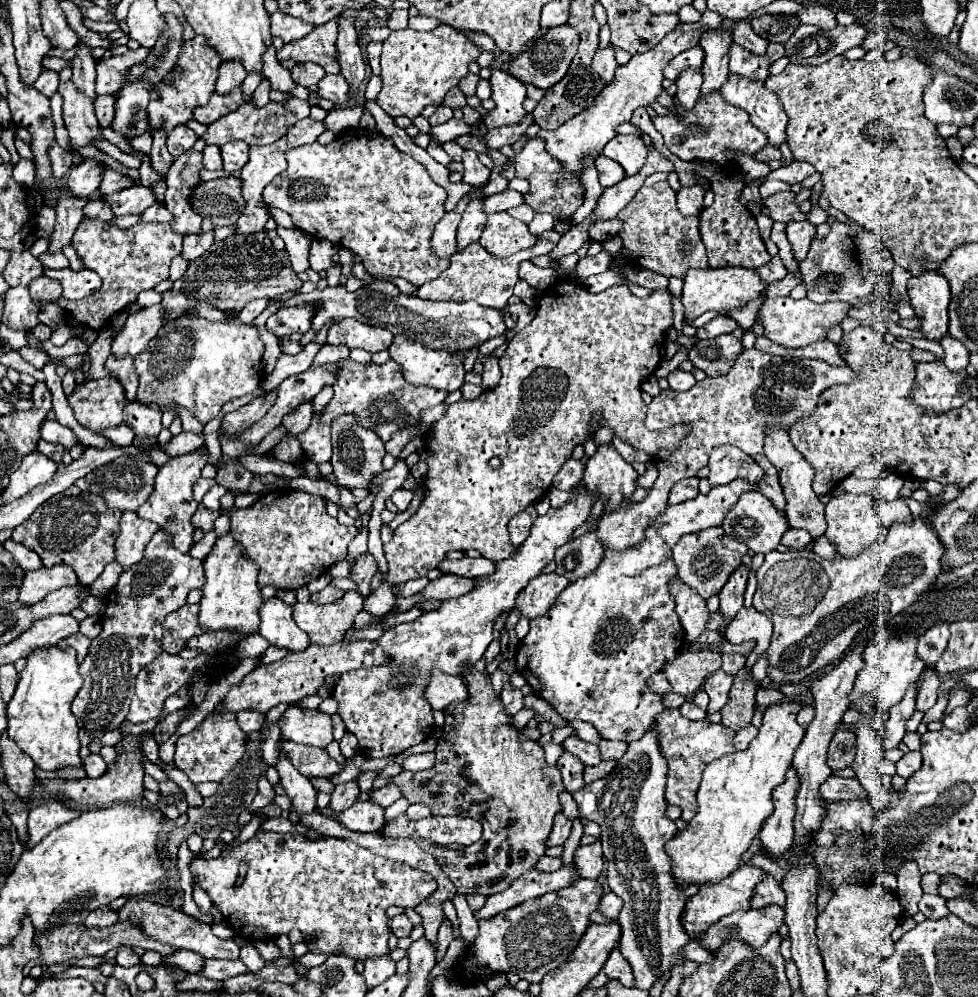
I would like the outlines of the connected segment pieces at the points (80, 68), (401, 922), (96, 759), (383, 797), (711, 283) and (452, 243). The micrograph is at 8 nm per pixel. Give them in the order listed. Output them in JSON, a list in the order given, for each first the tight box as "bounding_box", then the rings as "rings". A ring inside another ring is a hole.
[{"bounding_box":[72,40,96,102],"rings":[[[80,40],[78,42],[80,50],[78,50],[78,56],[74,58],[74,64],[72,64],[72,84],[84,92],[92,102],[96,100],[96,60],[92,58],[90,54],[90,48]]]},{"bounding_box":[390,914,412,938],"rings":[[[398,914],[398,916],[394,916],[394,918],[390,920],[390,930],[392,930],[398,938],[408,936],[410,930],[412,930],[412,922],[408,920],[406,914]]]},{"bounding_box":[84,754,106,778],"rings":[[[88,754],[84,758],[84,770],[86,770],[86,776],[98,778],[100,774],[106,772],[106,764],[104,764],[104,760],[102,760],[100,754]]]},{"bounding_box":[370,784,400,808],"rings":[[[386,784],[384,788],[378,788],[370,794],[370,802],[376,802],[378,806],[384,806],[384,808],[394,804],[398,798],[400,798],[400,790],[392,784]]]},{"bounding_box":[682,268,766,320],"rings":[[[690,268],[684,276],[684,288],[682,288],[682,304],[686,310],[686,320],[692,320],[704,314],[706,310],[726,314],[730,310],[742,308],[750,300],[758,298],[764,286],[766,284],[760,280],[758,272],[748,268],[704,268],[704,270]]]},{"bounding_box":[432,192,484,258],"rings":[[[472,192],[468,194],[466,198],[460,200],[460,204],[444,214],[444,218],[436,224],[434,228],[434,234],[432,234],[432,254],[436,254],[438,258],[450,258],[454,252],[456,252],[456,228],[458,228],[458,222],[464,214],[464,208],[468,204],[470,198],[476,198],[476,196],[484,196],[482,192]]]}]

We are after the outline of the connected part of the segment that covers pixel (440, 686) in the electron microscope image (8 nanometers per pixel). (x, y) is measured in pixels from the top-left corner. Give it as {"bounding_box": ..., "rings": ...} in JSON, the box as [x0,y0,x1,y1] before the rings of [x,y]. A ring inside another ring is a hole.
{"bounding_box":[424,670,468,710],"rings":[[[438,670],[432,674],[432,682],[428,684],[428,690],[424,694],[428,702],[434,706],[434,710],[444,710],[454,702],[468,700],[468,686],[462,678],[440,674]]]}

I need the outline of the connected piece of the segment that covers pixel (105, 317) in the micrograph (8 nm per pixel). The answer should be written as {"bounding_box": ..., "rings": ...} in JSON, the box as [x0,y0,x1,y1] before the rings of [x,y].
{"bounding_box":[56,220,182,330],"rings":[[[86,220],[80,222],[72,238],[72,246],[84,260],[86,268],[102,276],[102,288],[96,292],[96,296],[82,298],[78,302],[68,302],[66,298],[60,298],[56,302],[66,310],[66,316],[74,318],[78,324],[100,330],[108,326],[110,318],[116,312],[134,304],[142,290],[154,288],[158,282],[168,278],[172,258],[180,254],[182,236],[176,236],[176,232],[172,232],[172,228],[164,222],[136,224],[128,230],[120,230],[110,222]]]}

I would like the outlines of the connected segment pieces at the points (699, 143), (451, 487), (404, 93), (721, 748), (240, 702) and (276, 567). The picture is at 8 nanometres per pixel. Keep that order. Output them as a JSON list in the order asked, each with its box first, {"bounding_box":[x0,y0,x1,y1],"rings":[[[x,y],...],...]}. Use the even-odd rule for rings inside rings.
[{"bounding_box":[652,92,766,164],"rings":[[[720,92],[716,94],[708,94],[708,98],[700,100],[696,104],[696,108],[692,108],[692,112],[682,112],[684,120],[678,120],[676,114],[670,114],[666,118],[656,116],[652,118],[656,130],[664,136],[664,142],[668,146],[668,150],[672,154],[676,154],[678,158],[692,162],[692,160],[708,160],[708,162],[716,162],[716,164],[734,164],[730,158],[724,156],[724,150],[742,150],[746,154],[754,154],[760,148],[764,148],[766,138],[764,134],[760,134],[760,130],[756,130],[756,126],[752,126],[752,122],[748,120],[748,114],[744,114],[744,110],[730,106],[728,102],[724,102],[724,98],[720,98]],[[686,124],[700,124],[706,128],[704,134],[692,134]]]},{"bounding_box":[384,278,692,584],"rings":[[[562,278],[562,280],[558,280],[556,284],[552,284],[552,286],[548,288],[548,292],[544,292],[544,294],[540,296],[540,302],[538,302],[538,306],[536,306],[536,318],[534,318],[526,328],[522,328],[522,330],[508,342],[508,350],[506,350],[506,354],[500,358],[502,378],[500,378],[498,386],[496,386],[494,390],[482,392],[482,394],[480,394],[478,398],[474,398],[474,400],[458,400],[458,402],[450,404],[448,410],[446,410],[446,414],[444,414],[438,422],[434,422],[432,430],[426,434],[426,448],[428,448],[430,456],[428,456],[428,460],[426,460],[426,464],[428,464],[428,474],[426,474],[424,480],[422,480],[422,482],[424,482],[424,500],[420,502],[418,510],[416,510],[404,524],[400,524],[400,526],[394,530],[392,540],[390,540],[388,544],[384,544],[384,554],[386,554],[386,560],[388,560],[386,580],[388,580],[390,584],[404,584],[404,582],[408,582],[408,580],[422,578],[422,576],[428,574],[428,570],[436,568],[436,566],[446,558],[446,554],[448,554],[450,550],[470,550],[470,548],[474,548],[474,550],[478,550],[484,558],[492,558],[492,560],[496,560],[496,562],[508,558],[508,554],[512,554],[512,550],[514,550],[514,546],[510,544],[510,538],[508,538],[508,528],[506,528],[506,526],[508,526],[508,520],[510,520],[514,514],[522,512],[528,504],[536,502],[540,496],[544,496],[544,494],[548,492],[556,470],[560,470],[560,466],[572,456],[574,446],[584,444],[584,442],[588,440],[588,436],[590,436],[590,422],[592,422],[592,416],[594,416],[596,412],[602,414],[602,420],[600,420],[600,424],[598,424],[600,428],[610,428],[610,430],[614,430],[614,436],[618,436],[618,438],[624,440],[626,444],[634,446],[636,450],[644,450],[650,458],[656,458],[662,450],[676,450],[676,448],[682,444],[682,440],[684,440],[686,436],[690,436],[692,428],[690,428],[688,424],[674,424],[672,428],[660,430],[660,432],[648,430],[648,428],[644,426],[646,404],[644,404],[644,400],[642,400],[642,396],[640,396],[640,394],[642,394],[642,390],[640,390],[642,380],[644,380],[646,376],[650,376],[650,374],[658,368],[658,364],[660,364],[660,360],[662,360],[662,354],[660,354],[660,352],[662,352],[662,344],[664,344],[664,340],[666,340],[666,330],[668,330],[670,326],[672,326],[672,308],[670,308],[670,294],[668,294],[666,290],[654,290],[648,298],[642,300],[642,298],[636,298],[636,296],[630,292],[628,286],[610,286],[610,288],[606,288],[606,290],[600,292],[600,294],[592,294],[592,292],[586,290],[586,286],[576,284],[576,282],[570,280],[570,278]],[[494,456],[500,458],[500,466],[498,466],[498,468],[492,468],[492,466],[488,464],[488,460],[494,458]]]},{"bounding_box":[378,24,482,118],"rings":[[[438,24],[430,32],[412,28],[390,32],[382,48],[382,90],[378,94],[378,104],[392,118],[416,118],[428,104],[442,104],[444,96],[458,86],[468,74],[468,66],[476,62],[480,54],[482,48],[476,46],[466,32],[448,24]]]},{"bounding_box":[654,708,734,820],"rings":[[[666,708],[660,718],[656,718],[654,726],[660,730],[660,748],[664,750],[664,758],[668,762],[668,784],[666,784],[666,802],[682,808],[682,820],[690,820],[696,814],[696,792],[700,786],[702,770],[708,762],[734,752],[734,736],[732,728],[722,724],[710,724],[706,720],[692,722],[686,720],[678,708]]]},{"bounding_box":[224,640,388,712],"rings":[[[360,640],[350,642],[348,646],[308,646],[302,652],[292,652],[290,656],[272,662],[272,664],[260,664],[254,668],[238,686],[234,686],[226,698],[224,698],[224,710],[226,712],[240,712],[240,710],[256,710],[256,712],[268,712],[278,702],[294,704],[296,700],[304,696],[312,696],[318,692],[318,688],[324,684],[326,676],[342,674],[352,668],[366,668],[366,666],[378,666],[388,662],[388,656],[376,646],[376,642]]]},{"bounding_box":[220,488,358,590],"rings":[[[278,488],[270,494],[264,494],[256,504],[248,508],[224,508],[220,514],[226,514],[232,524],[232,538],[242,544],[244,558],[250,558],[258,566],[258,586],[274,586],[282,590],[296,590],[300,586],[310,584],[318,576],[322,576],[334,562],[346,558],[348,544],[358,534],[356,526],[342,526],[336,518],[326,512],[326,500],[318,496],[310,496],[300,490]]]}]

